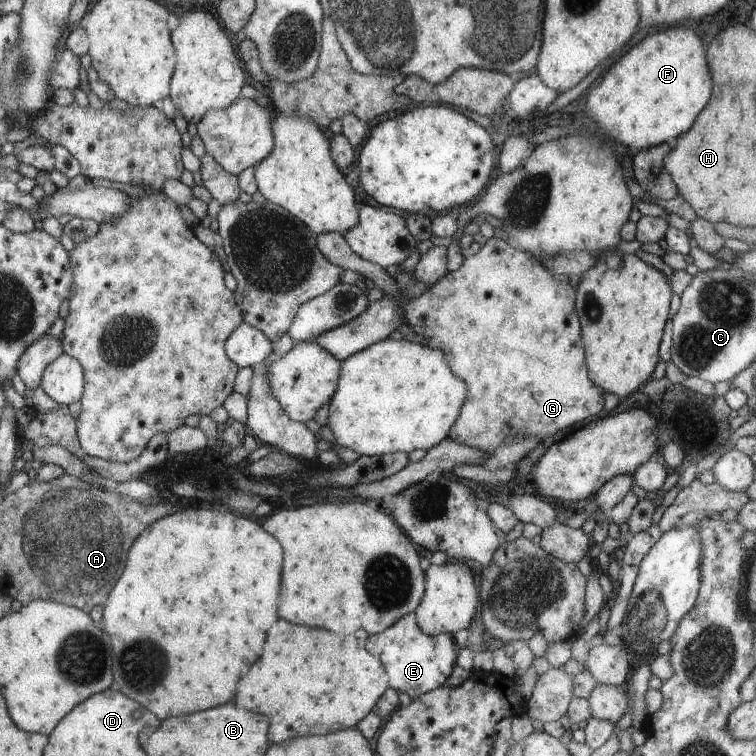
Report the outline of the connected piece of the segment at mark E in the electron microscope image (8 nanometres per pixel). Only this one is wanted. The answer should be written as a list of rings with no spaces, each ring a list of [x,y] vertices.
[[[414,612],[405,614],[384,632],[368,637],[366,646],[372,655],[382,658],[386,662],[386,670],[390,670],[390,684],[398,692],[406,692],[410,698],[415,699],[421,694],[430,692],[432,689],[442,687],[444,680],[454,670],[456,660],[456,644],[450,634],[427,635],[418,626]]]

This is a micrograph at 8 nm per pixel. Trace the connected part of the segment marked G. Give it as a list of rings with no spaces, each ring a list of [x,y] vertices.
[[[493,237],[488,239],[481,250],[471,253],[464,258],[463,264],[456,271],[447,271],[446,274],[437,280],[424,294],[410,301],[403,301],[403,309],[407,312],[407,322],[418,336],[422,336],[424,345],[440,349],[448,361],[448,366],[452,372],[459,376],[465,383],[467,395],[465,404],[461,410],[460,418],[453,426],[450,438],[456,439],[459,443],[466,443],[473,447],[478,447],[490,454],[494,453],[501,442],[512,435],[529,434],[538,436],[540,440],[556,434],[564,428],[570,428],[576,422],[582,422],[586,418],[596,416],[602,408],[602,393],[600,388],[592,384],[586,372],[585,352],[581,337],[581,319],[577,315],[577,289],[569,283],[566,275],[554,275],[552,271],[547,271],[532,254],[514,248],[505,240]]]

